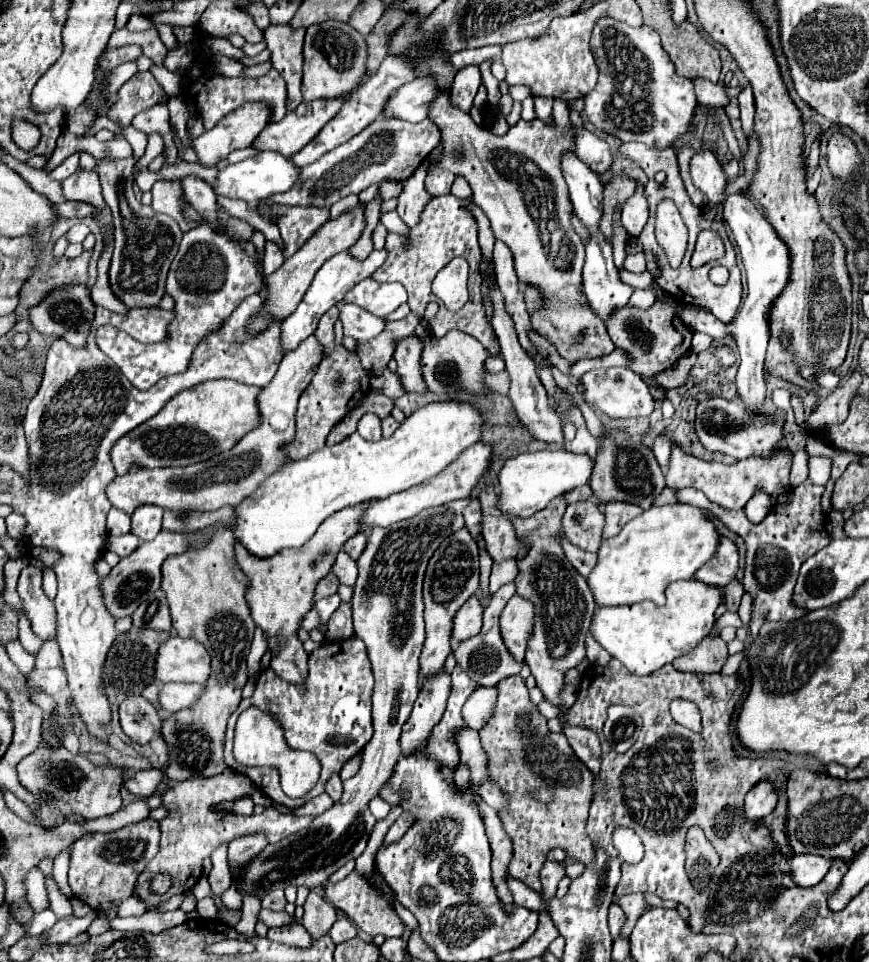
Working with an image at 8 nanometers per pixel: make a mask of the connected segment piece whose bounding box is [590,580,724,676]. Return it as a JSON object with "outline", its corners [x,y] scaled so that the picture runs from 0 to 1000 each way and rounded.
{"outline":[[[801,603],[776,605],[776,607],[771,607],[771,611],[766,611],[766,628],[764,630],[755,630],[753,626],[739,626],[739,628],[725,628],[725,630],[690,632],[684,638],[679,657],[681,657],[684,665],[704,684],[711,684],[732,703],[743,703],[748,699],[759,696],[764,690],[771,690],[776,684],[785,682],[785,674],[801,672],[812,659],[817,659],[819,647],[822,647],[822,636],[831,624],[831,617],[833,615],[829,611],[817,611],[812,607],[803,607]]]}

